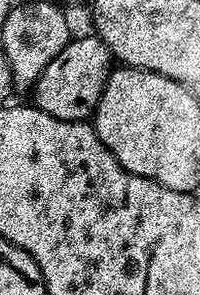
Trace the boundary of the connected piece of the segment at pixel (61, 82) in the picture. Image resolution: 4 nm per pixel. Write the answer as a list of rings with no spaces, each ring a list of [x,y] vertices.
[[[95,34],[70,39],[69,45],[51,62],[47,62],[47,70],[39,74],[31,95],[34,96],[36,107],[42,108],[51,118],[60,120],[88,121],[97,110],[97,103],[103,92],[111,71],[109,47]]]

